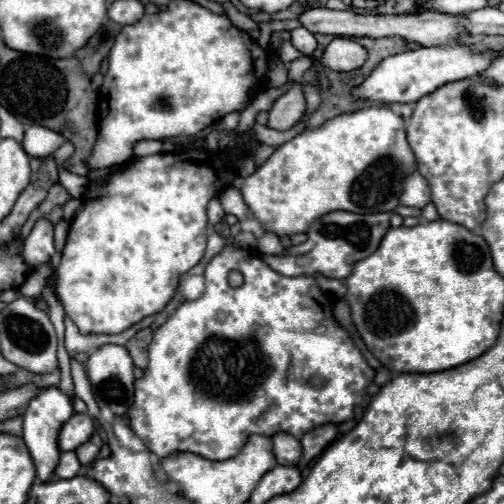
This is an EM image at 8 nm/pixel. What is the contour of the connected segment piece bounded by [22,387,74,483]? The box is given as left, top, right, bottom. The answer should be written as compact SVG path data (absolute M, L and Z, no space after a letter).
M46 387L40 391L38 397L34 397L24 413L24 435L22 439L26 441L30 455L34 459L36 465L36 477L46 483L54 477L54 469L58 465L60 459L60 447L58 447L58 433L62 429L62 425L72 417L74 409L70 399L58 389L58 387Z

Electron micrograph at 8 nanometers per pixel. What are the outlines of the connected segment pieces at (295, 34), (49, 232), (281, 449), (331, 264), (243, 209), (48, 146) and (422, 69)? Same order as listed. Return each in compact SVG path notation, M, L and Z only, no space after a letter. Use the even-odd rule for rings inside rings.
M298 27L298 29L292 31L292 45L304 55L312 55L316 51L316 47L318 47L314 33L310 33L304 27Z
M42 217L36 221L32 233L28 235L24 249L22 249L22 257L24 257L24 263L30 269L34 269L42 263L48 263L54 253L56 253L54 251L54 227L46 217Z
M276 433L270 437L274 457L280 465L296 465L300 461L300 441L288 433Z
M332 211L316 219L308 229L308 241L302 245L294 245L284 249L280 255L262 255L262 259L282 275L296 277L296 275L314 275L322 273L332 279L346 279L352 273L354 263L362 261L364 257L372 255L380 241L384 239L390 227L388 213L370 213L358 215L350 211ZM362 223L362 227L360 227Z
M226 187L220 193L220 201L222 201L224 211L236 215L238 221L244 221L244 219L250 219L252 217L252 211L246 207L246 203L242 199L242 193L236 187Z
M30 125L26 129L26 137L22 141L24 145L24 151L30 155L30 157L38 157L38 159L46 159L50 157L62 143L64 143L64 135L54 131L54 129L48 129L48 127L42 127L42 125Z
M444 45L444 47L418 47L414 51L404 51L400 55L392 55L382 59L370 75L352 89L354 99L364 99L364 101L378 101L386 105L394 103L414 103L420 97L436 91L438 87L460 81L466 77L472 77L476 73L482 73L488 69L492 57L496 53L484 51L484 53L472 53L470 45Z

